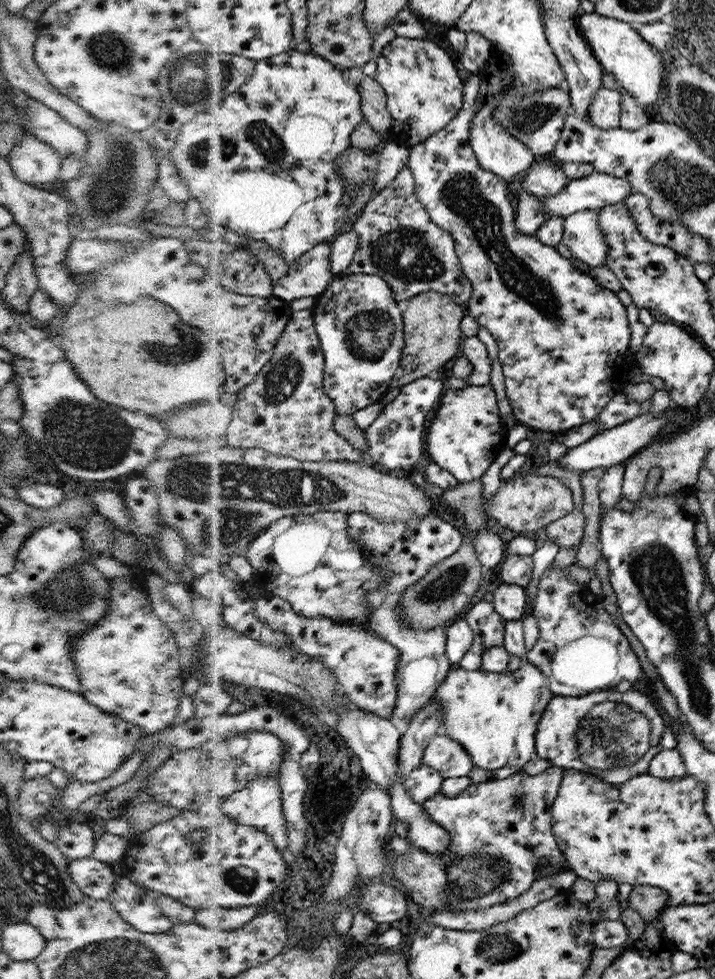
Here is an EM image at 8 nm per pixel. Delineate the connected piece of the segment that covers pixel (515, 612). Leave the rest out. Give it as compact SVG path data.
M502 583L493 595L491 604L505 622L522 620L524 606L528 604L522 586Z

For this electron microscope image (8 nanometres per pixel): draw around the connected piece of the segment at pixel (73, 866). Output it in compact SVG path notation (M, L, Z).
M92 856L69 859L68 870L73 881L88 897L106 900L114 892L118 874L107 862Z

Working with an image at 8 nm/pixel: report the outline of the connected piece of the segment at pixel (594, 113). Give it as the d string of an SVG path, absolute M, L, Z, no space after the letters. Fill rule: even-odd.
M600 87L600 91L594 95L592 105L588 107L588 122L601 130L621 127L621 103L621 91Z

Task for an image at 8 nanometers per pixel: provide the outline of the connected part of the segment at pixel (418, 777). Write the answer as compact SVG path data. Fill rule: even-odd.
M424 764L406 778L405 785L416 802L424 805L442 792L445 779L439 770Z

